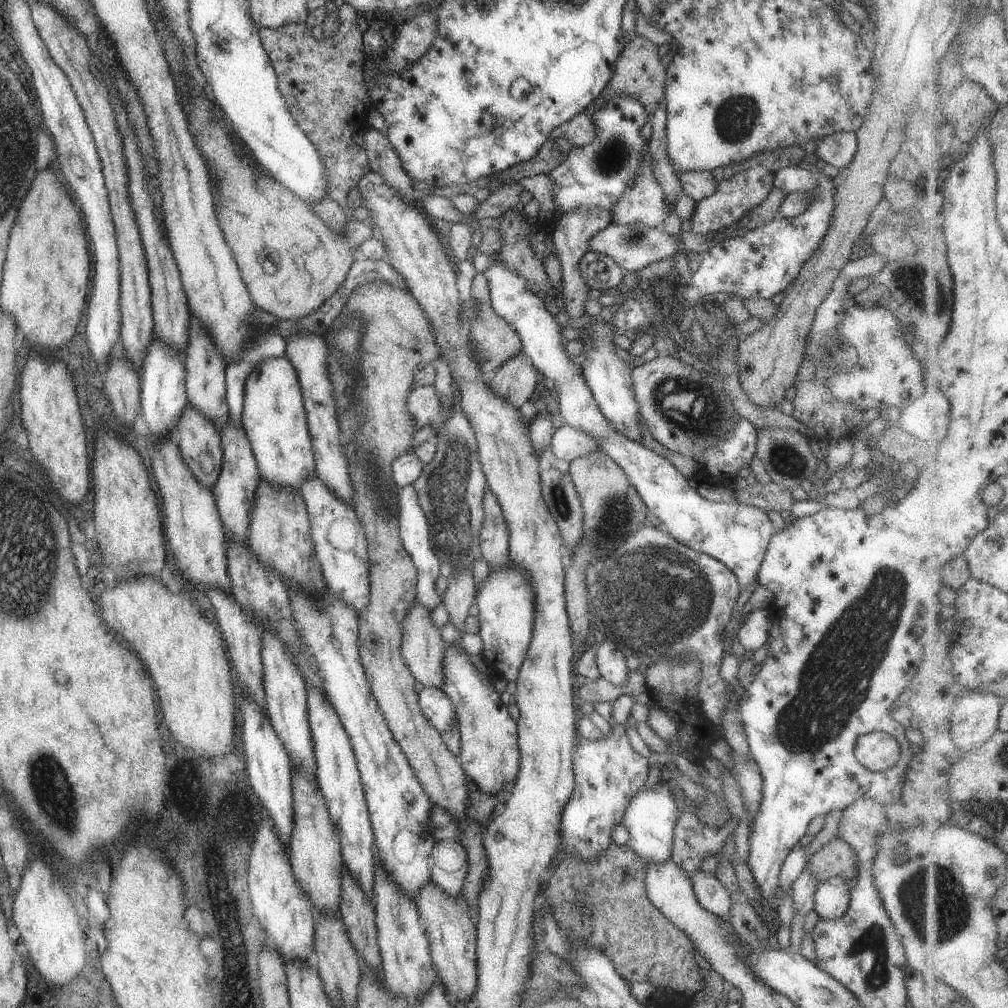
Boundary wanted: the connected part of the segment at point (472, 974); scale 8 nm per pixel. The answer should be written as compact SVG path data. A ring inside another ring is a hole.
M432 882L420 888L415 902L430 942L429 949L437 969L437 978L444 984L447 996L456 994L459 989L458 1001L468 1003L468 998L476 992L478 984L477 928L470 918L468 902L461 893L450 896Z

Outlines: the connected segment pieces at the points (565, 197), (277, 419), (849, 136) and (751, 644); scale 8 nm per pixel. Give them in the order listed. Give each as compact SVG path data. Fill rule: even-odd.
M616 96L604 106L600 106L591 116L596 128L596 138L586 146L573 146L568 158L550 172L554 182L554 204L561 214L586 206L586 208L604 208L610 211L622 198L628 186L634 182L638 168L645 158L644 146L648 141L642 136L642 127L650 121L645 106L633 98Z
M286 355L278 356L278 358L268 358L268 360L260 362L250 372L250 376L245 380L244 404L240 418L242 419L243 430L246 432L248 440L250 440L252 452L256 456L260 476L270 486L274 486L274 488L290 486L294 490L299 490L302 484L304 484L304 480L314 476L317 463L314 460L314 451L308 430L302 390L298 374Z
M836 132L818 140L816 151L818 158L829 163L830 170L837 171L849 167L858 148L857 134Z
M756 609L744 617L743 626L738 632L738 640L746 652L757 651L768 640L772 626L770 612L767 609Z

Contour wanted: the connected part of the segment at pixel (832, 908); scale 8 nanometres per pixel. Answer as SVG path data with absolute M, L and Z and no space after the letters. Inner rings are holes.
M831 876L819 884L815 892L814 910L821 918L840 918L846 914L851 900L852 883Z

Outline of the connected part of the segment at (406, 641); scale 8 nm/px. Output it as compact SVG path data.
M416 599L412 608L408 610L406 618L402 620L402 654L412 676L419 680L425 687L436 686L442 688L442 658L444 658L444 650L450 646L440 635L440 628L432 622L432 615L428 608L420 606L420 602Z

